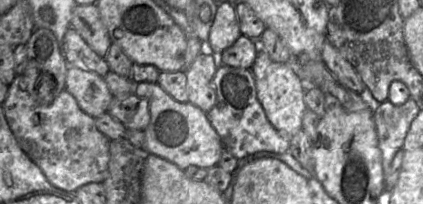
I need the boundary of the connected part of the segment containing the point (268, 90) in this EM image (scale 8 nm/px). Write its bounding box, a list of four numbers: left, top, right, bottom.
[251,50,307,137]

